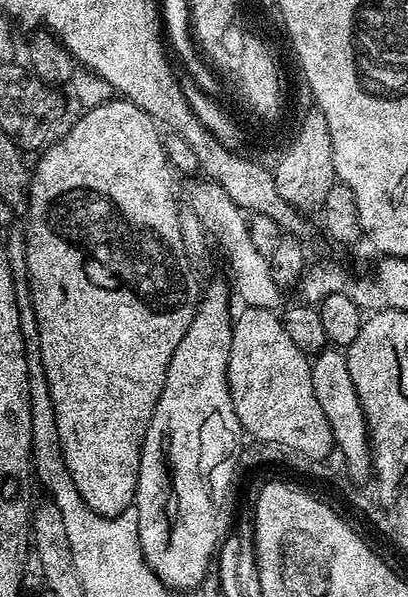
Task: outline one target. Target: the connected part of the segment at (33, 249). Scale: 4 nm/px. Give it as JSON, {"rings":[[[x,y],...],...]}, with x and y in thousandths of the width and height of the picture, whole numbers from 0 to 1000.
{"rings":[[[299,161],[275,162],[270,171],[206,183],[194,211],[167,226],[164,238],[147,240],[147,245],[105,265],[93,296],[86,296],[83,320],[69,328],[61,360],[69,472],[98,563],[100,610],[110,610],[110,637],[120,637],[120,663],[130,670],[145,749],[154,759],[154,774],[179,796],[179,811],[189,824],[199,824],[199,838],[208,838],[208,844],[218,844],[218,851],[228,851],[228,858],[252,868],[282,868],[297,858],[324,853],[331,819],[341,809],[350,739],[385,683],[385,670],[395,670],[395,657],[404,650],[414,603],[424,603],[424,590],[434,590],[444,563],[463,556],[463,543],[473,543],[473,529],[493,497],[493,477],[488,479],[468,454],[471,434],[449,420],[439,367],[444,338],[434,330],[434,312],[419,307],[424,280],[409,270],[404,231],[390,223],[395,218],[380,199]]]}

